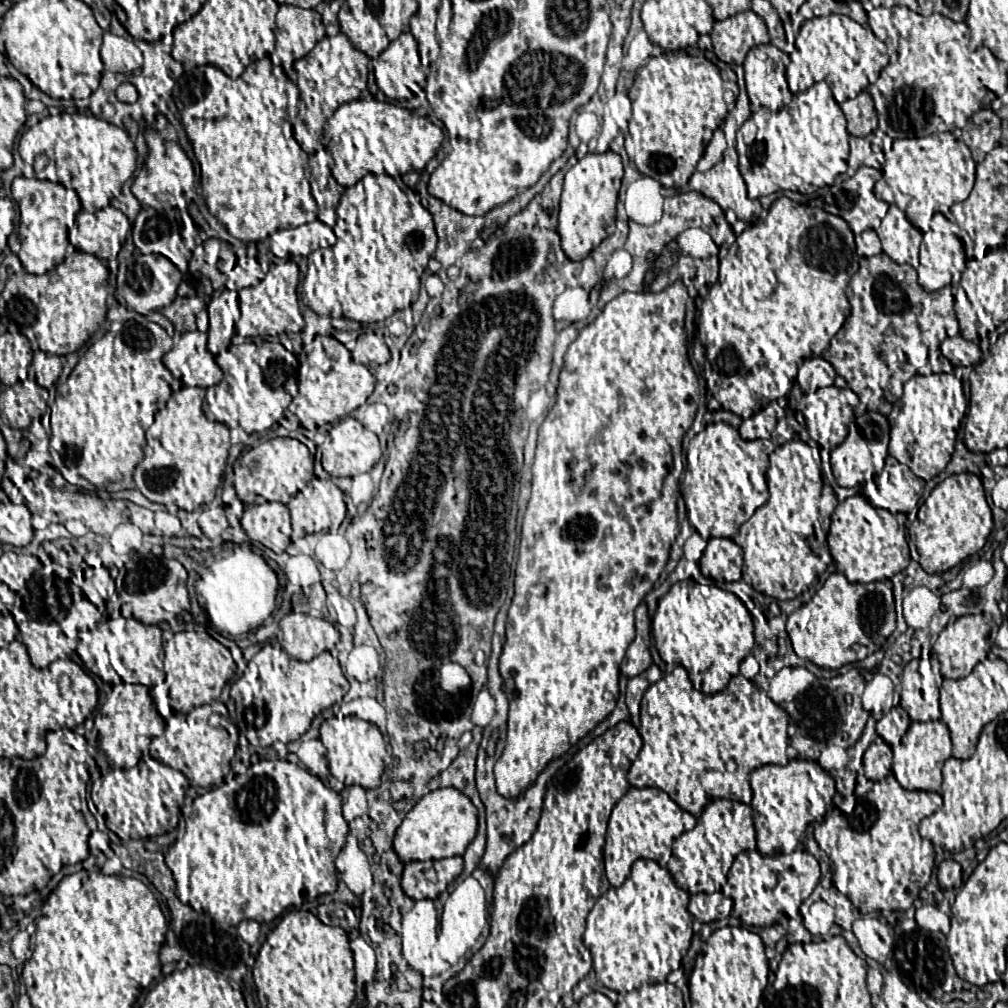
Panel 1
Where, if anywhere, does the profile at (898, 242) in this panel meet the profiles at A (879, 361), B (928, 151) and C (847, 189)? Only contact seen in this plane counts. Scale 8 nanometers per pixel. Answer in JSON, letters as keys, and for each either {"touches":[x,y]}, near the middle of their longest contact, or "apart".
{"A":{"touches":[897,262]},"B":{"touches":[905,215]},"C":{"touches":[883,218]}}

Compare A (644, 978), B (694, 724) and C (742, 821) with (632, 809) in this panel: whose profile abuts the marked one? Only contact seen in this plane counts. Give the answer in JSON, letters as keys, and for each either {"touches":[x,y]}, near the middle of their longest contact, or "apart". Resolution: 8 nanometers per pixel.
{"A":{"touches":[631,868]},"B":{"touches":[669,797]},"C":{"touches":[675,839]}}

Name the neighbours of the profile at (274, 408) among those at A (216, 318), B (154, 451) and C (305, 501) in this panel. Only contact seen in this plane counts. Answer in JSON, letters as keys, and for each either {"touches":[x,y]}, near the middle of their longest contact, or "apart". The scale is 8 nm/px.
{"A":{"touches":[226,348]},"B":{"touches":[206,415]},"C":"apart"}

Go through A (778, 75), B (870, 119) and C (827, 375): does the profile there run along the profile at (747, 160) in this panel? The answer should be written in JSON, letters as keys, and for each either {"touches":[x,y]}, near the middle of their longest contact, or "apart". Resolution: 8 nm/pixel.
{"A":{"touches":[789,89]},"B":{"touches":[845,119]},"C":"apart"}

